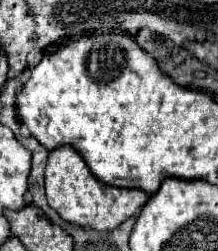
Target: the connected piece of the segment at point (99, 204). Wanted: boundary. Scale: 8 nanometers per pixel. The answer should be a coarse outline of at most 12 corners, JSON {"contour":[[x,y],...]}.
{"contour":[[73,146],[49,152],[45,192],[63,220],[117,228],[149,200],[99,182]]}

